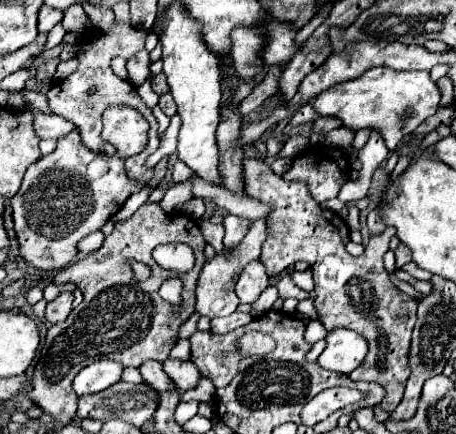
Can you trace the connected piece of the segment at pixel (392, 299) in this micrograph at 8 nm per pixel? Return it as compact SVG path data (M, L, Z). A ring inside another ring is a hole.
M243 158L243 184L245 184L245 194L251 194L253 198L273 206L273 212L267 218L269 220L269 240L265 240L265 246L261 250L261 262L265 264L267 276L275 276L299 260L305 260L311 266L311 272L315 278L315 294L317 294L315 308L319 312L323 326L327 330L333 330L333 328L355 330L361 336L365 336L365 340L369 342L369 352L365 356L365 362L351 374L351 380L379 382L387 392L381 408L387 412L393 412L403 398L405 382L409 378L407 352L411 344L411 332L417 320L417 300L397 290L397 286L389 280L387 270L383 268L383 256L389 250L391 238L395 236L393 228L385 228L381 236L371 236L371 242L365 254L355 258L347 254L347 250L343 248L343 244L349 242L349 226L335 212L323 210L319 202L313 200L309 186L305 182L287 182L281 176L273 174L265 162L259 162L257 158Z

